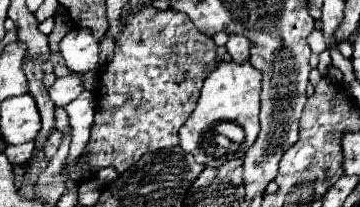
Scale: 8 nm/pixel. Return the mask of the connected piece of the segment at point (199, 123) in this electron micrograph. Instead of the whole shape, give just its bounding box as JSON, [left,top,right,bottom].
[180,62,262,166]

